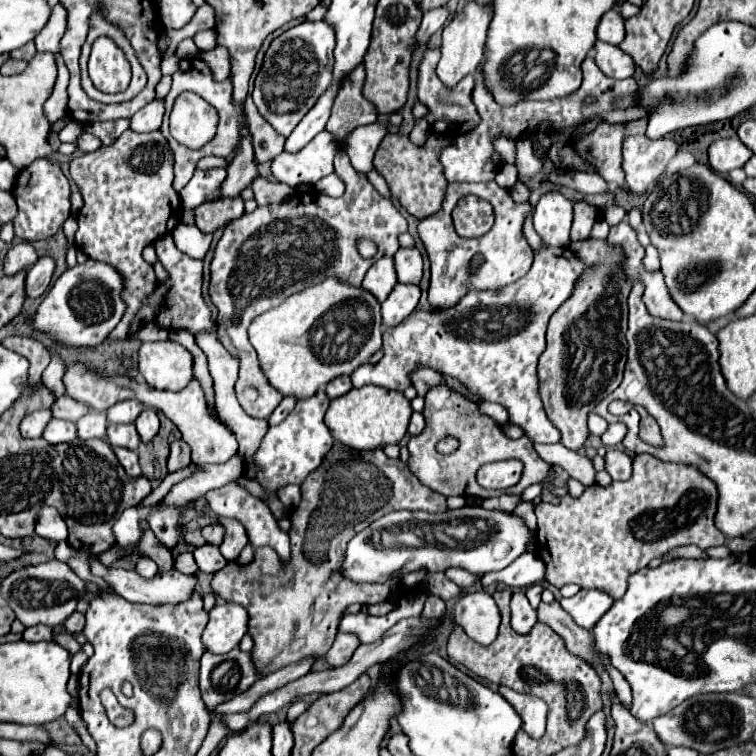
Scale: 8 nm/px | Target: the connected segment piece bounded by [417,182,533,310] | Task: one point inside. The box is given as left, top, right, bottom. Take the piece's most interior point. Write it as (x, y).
(458, 265)

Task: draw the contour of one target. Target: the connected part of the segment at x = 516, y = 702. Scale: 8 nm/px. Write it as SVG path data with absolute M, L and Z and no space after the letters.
M507 686L499 688L499 694L517 710L517 714L523 720L523 730L533 736L533 738L541 738L545 734L545 724L547 724L547 712L549 706L531 694L519 694Z

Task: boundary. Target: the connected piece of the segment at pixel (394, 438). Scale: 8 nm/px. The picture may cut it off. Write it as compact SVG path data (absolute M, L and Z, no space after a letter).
M339 376L337 380L331 380L325 392L331 398L331 406L325 414L325 424L337 442L355 450L375 450L387 444L399 444L401 438L405 436L407 422L413 410L403 394L381 386L353 388L349 376Z

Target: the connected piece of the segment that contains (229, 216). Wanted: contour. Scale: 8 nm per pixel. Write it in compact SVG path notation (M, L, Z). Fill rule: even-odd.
M229 198L229 200L215 200L205 202L199 208L195 208L195 224L201 232L215 232L217 228L237 220L243 216L243 200L241 198Z

